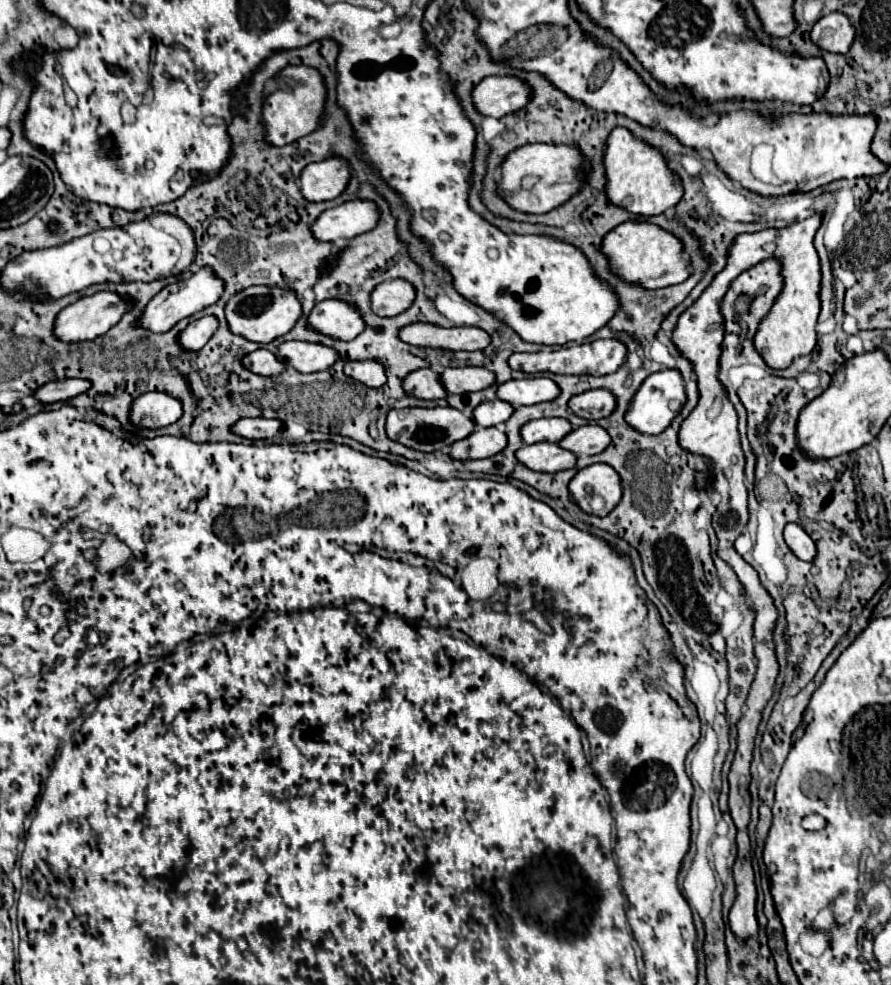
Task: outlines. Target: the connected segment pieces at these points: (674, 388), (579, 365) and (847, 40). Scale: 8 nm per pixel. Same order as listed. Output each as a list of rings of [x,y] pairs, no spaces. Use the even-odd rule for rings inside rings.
[[[664,369],[664,371],[652,373],[642,383],[642,387],[636,391],[636,395],[632,399],[632,405],[626,413],[626,421],[640,433],[658,435],[666,427],[670,427],[674,417],[682,411],[684,403],[686,403],[686,389],[684,389],[684,379],[682,379],[680,371],[678,369]]]
[[[598,339],[586,345],[572,345],[572,347],[562,347],[556,351],[540,351],[540,353],[514,353],[508,363],[512,369],[526,371],[526,373],[568,373],[568,375],[610,375],[616,373],[624,359],[628,355],[628,349],[624,343],[618,339]]]
[[[830,13],[812,27],[810,37],[822,49],[828,49],[832,53],[846,53],[856,33],[854,25],[850,25],[850,19],[844,13]]]

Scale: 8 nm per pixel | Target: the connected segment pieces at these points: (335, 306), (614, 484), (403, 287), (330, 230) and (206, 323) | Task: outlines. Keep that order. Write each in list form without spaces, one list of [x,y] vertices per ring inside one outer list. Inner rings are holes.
[[[328,299],[318,303],[312,309],[308,323],[312,329],[342,341],[354,339],[366,327],[364,317],[358,309],[354,309],[354,303],[346,303],[342,299]]]
[[[598,463],[588,465],[576,473],[576,477],[570,481],[570,495],[580,505],[582,511],[592,515],[608,515],[618,501],[622,499],[622,483],[620,477],[610,465]],[[594,495],[600,495],[604,501],[602,509],[592,509],[590,501]]]
[[[394,279],[380,283],[372,291],[372,307],[380,317],[394,317],[402,311],[406,311],[416,297],[414,285],[406,279]]]
[[[354,199],[324,211],[312,225],[312,233],[320,241],[354,239],[356,235],[374,229],[378,217],[380,209],[376,207],[374,201]]]
[[[206,315],[202,319],[192,321],[182,333],[180,333],[180,343],[188,351],[200,351],[208,339],[216,333],[218,329],[218,319],[214,315]]]

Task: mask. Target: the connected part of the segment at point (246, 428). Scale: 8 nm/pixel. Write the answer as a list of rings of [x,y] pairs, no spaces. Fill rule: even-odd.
[[[246,417],[238,419],[232,427],[234,433],[246,437],[246,439],[272,439],[284,429],[284,423],[278,419],[266,419],[266,417]]]

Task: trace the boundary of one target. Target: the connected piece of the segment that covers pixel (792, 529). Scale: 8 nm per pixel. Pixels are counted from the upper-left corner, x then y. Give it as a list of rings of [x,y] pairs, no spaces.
[[[788,523],[784,529],[784,539],[788,543],[788,547],[794,551],[794,555],[802,561],[812,561],[816,557],[816,545],[812,541],[812,537],[796,523]]]

